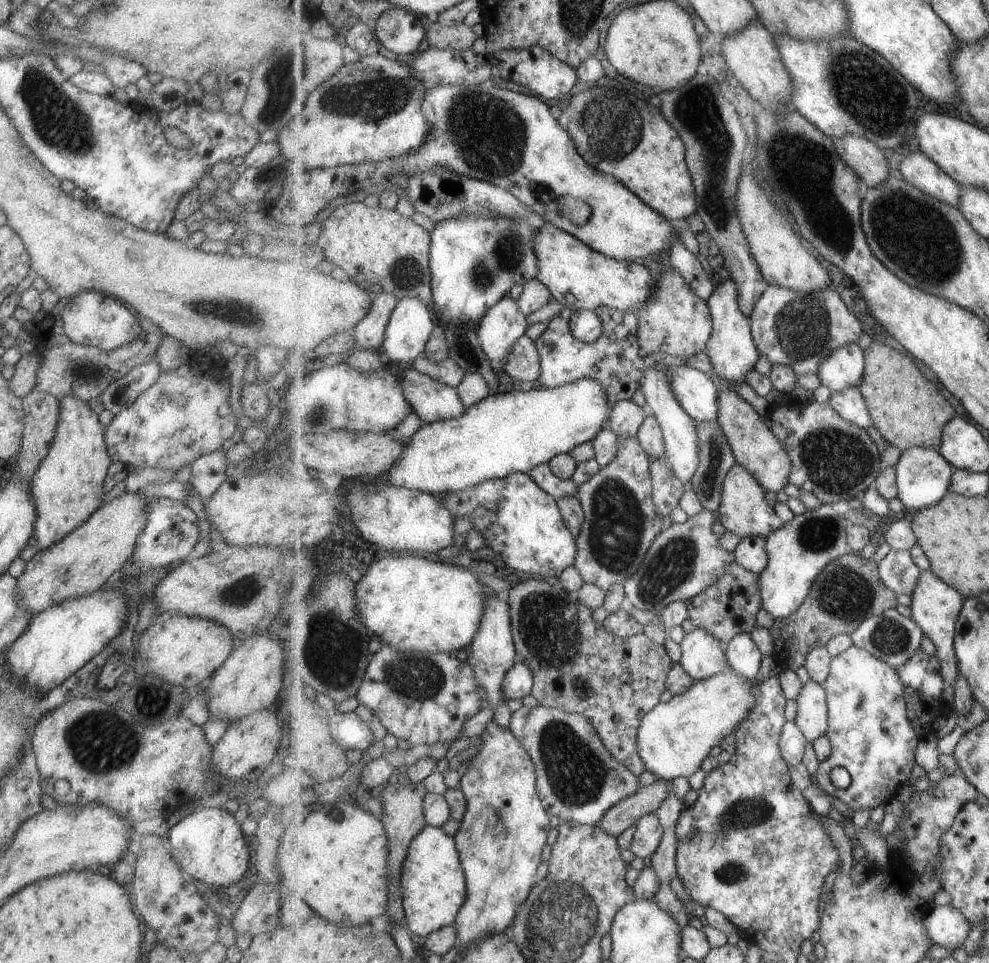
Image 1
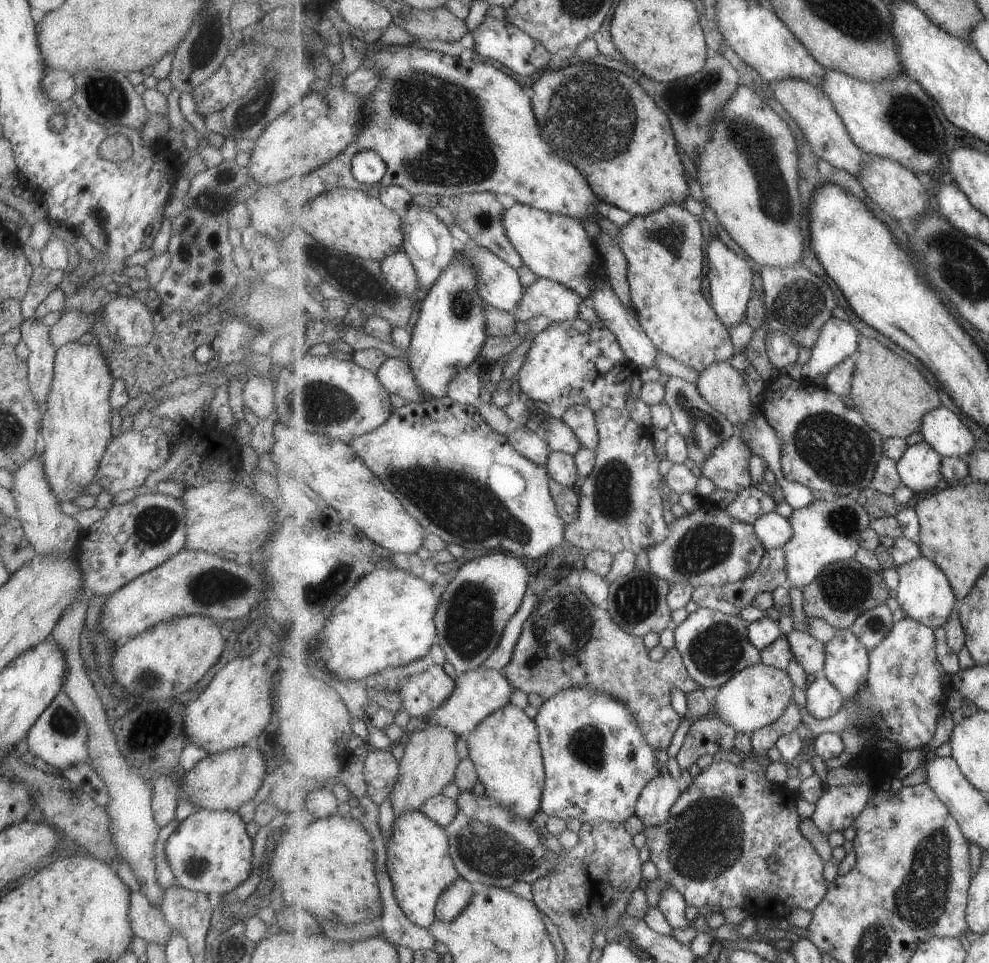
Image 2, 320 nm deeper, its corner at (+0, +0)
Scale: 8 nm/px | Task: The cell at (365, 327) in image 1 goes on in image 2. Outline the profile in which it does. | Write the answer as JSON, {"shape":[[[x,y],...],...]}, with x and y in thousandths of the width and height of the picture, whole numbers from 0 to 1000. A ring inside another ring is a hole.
{"shape":[[[408,255],[386,270],[386,281],[392,294],[398,297],[403,310],[418,307],[425,300],[420,275]]]}

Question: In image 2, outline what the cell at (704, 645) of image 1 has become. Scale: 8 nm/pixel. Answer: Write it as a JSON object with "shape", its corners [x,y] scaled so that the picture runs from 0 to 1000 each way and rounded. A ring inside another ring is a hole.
{"shape":[[[706,630],[688,649],[681,651],[684,655],[684,672],[690,679],[690,685],[697,695],[697,700],[710,714],[728,714],[746,698],[770,687],[770,676],[760,668],[760,665],[757,665],[756,650],[757,647],[748,638],[738,639],[720,631]]]}

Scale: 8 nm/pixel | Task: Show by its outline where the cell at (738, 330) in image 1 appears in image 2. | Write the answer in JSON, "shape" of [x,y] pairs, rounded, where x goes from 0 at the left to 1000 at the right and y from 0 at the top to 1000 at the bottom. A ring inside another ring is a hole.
{"shape":[[[725,245],[714,253],[717,283],[715,287],[718,294],[719,316],[724,321],[725,326],[731,331],[735,339],[749,336],[756,328],[756,316],[761,307],[764,306],[763,283],[759,280],[757,272],[747,266],[743,260],[737,258],[733,247]]]}

